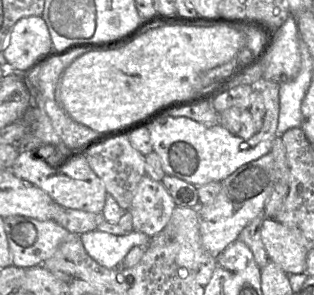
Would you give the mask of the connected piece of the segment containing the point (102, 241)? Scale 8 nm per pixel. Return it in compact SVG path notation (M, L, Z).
M94 230L81 234L80 238L86 253L98 264L109 269L120 267L131 248L147 247L151 239L135 230L124 235Z

